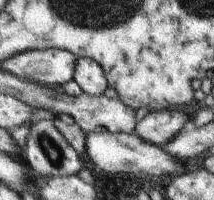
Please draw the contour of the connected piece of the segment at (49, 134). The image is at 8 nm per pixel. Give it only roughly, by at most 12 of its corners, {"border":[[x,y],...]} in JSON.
{"border":[[44,119],[25,164],[40,177],[79,175],[80,153]]}

